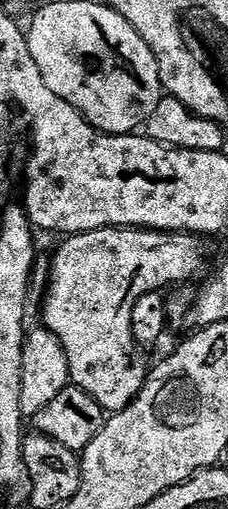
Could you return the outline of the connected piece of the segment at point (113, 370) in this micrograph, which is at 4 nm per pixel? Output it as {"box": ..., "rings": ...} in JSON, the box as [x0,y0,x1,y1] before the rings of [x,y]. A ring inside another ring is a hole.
{"box":[43,228,199,412],"rings":[[[110,228],[107,230],[92,230],[86,234],[74,234],[66,237],[65,242],[57,250],[57,255],[51,258],[51,269],[49,272],[48,287],[44,291],[43,297],[45,297],[45,322],[43,322],[44,329],[51,331],[52,334],[57,337],[59,344],[63,344],[63,352],[67,352],[67,364],[69,365],[69,376],[72,385],[76,386],[78,390],[87,392],[87,396],[91,396],[98,404],[101,405],[102,410],[106,412],[116,412],[119,410],[125,410],[132,404],[133,401],[139,396],[139,392],[143,388],[147,377],[147,365],[145,366],[145,354],[146,351],[142,347],[137,345],[135,336],[133,335],[133,325],[131,324],[131,312],[135,312],[135,304],[139,300],[139,296],[144,294],[152,294],[160,291],[161,286],[169,286],[172,282],[175,284],[189,284],[194,281],[193,277],[189,274],[189,264],[187,264],[187,258],[195,258],[199,260],[199,248],[193,248],[195,240],[191,242],[189,240],[189,234],[183,234],[183,240],[179,240],[179,246],[177,246],[177,240],[175,240],[175,234],[166,234],[159,230],[139,230],[136,228]],[[139,238],[153,238],[153,240],[159,240],[159,246],[157,250],[141,250],[141,256],[137,252],[137,240]],[[197,250],[197,254],[193,256],[191,252]]]}

